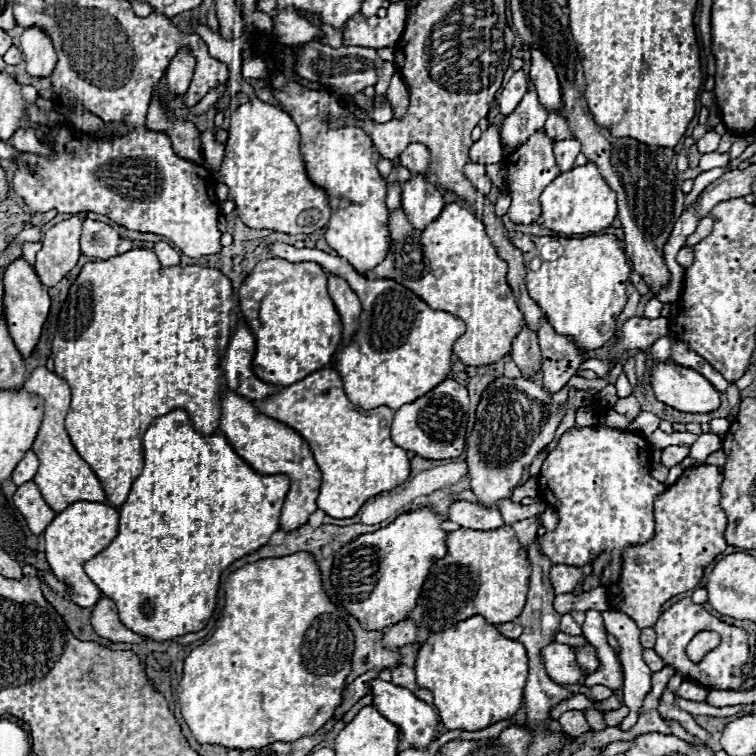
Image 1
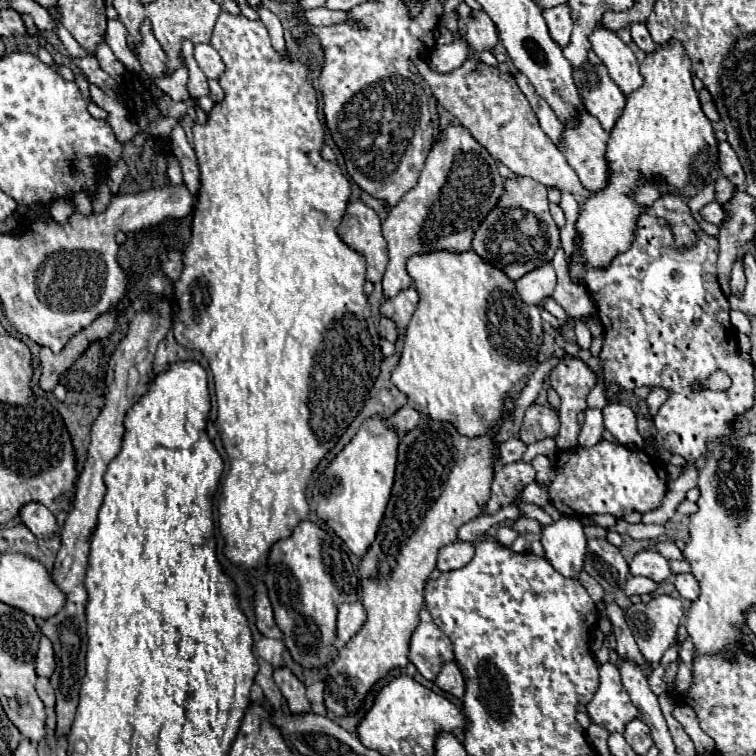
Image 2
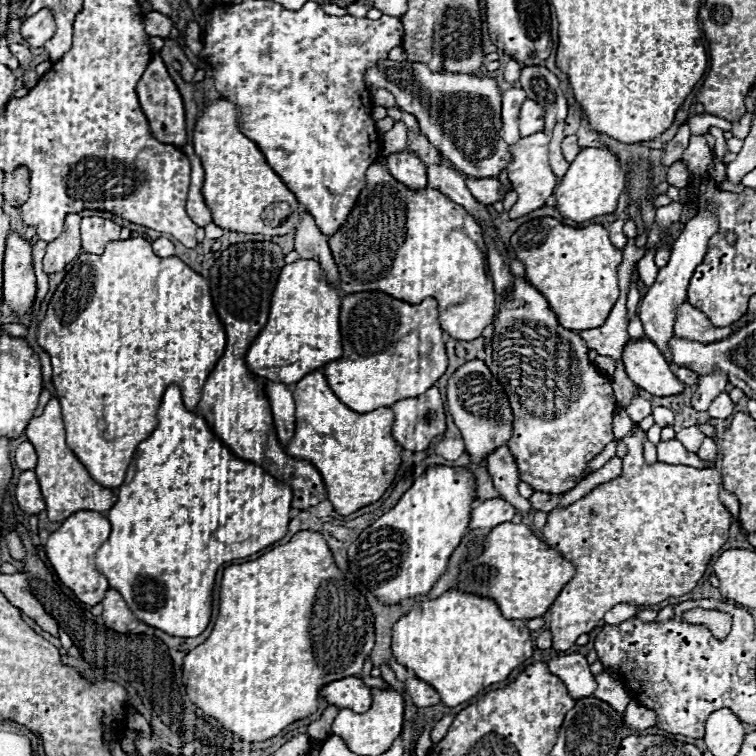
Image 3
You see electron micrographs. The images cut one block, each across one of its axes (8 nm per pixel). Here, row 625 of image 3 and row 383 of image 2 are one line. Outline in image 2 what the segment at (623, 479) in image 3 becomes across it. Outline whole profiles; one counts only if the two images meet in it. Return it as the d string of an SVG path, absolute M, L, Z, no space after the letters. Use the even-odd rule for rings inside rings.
M564 356L564 360L552 370L550 384L562 400L558 410L562 426L556 444L560 450L570 450L578 446L580 426L577 415L586 410L586 396L596 386L596 374L582 360Z

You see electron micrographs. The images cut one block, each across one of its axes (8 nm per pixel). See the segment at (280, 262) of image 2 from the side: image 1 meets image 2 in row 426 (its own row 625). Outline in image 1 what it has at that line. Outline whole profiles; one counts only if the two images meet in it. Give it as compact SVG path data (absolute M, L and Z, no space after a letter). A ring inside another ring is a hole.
M296 552L290 556L282 556L282 558L264 558L264 560L246 564L244 568L232 572L224 584L224 590L226 590L226 608L218 622L218 628L210 640L206 640L202 646L194 648L186 656L184 676L178 686L180 710L182 710L182 716L192 732L192 736L200 744L218 744L224 748L238 748L238 750L250 750L250 748L260 750L274 742L294 742L306 734L318 732L334 716L334 710L342 704L344 680L350 674L352 650L354 650L354 636L352 636L348 624L344 622L342 614L336 610L336 606L328 600L328 596L322 590L318 564L314 562L314 558L308 552Z

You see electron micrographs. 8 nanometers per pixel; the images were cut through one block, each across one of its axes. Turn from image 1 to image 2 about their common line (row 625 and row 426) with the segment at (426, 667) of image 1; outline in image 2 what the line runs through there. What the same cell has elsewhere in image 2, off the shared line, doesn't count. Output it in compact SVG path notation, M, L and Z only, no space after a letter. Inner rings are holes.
M436 250L408 258L408 274L420 294L418 308L406 328L400 362L392 372L392 382L432 420L450 422L464 436L480 436L496 426L502 416L504 396L516 398L528 384L532 360L542 340L542 318L536 306L524 304L516 296L516 282L500 268L480 260L476 252Z

